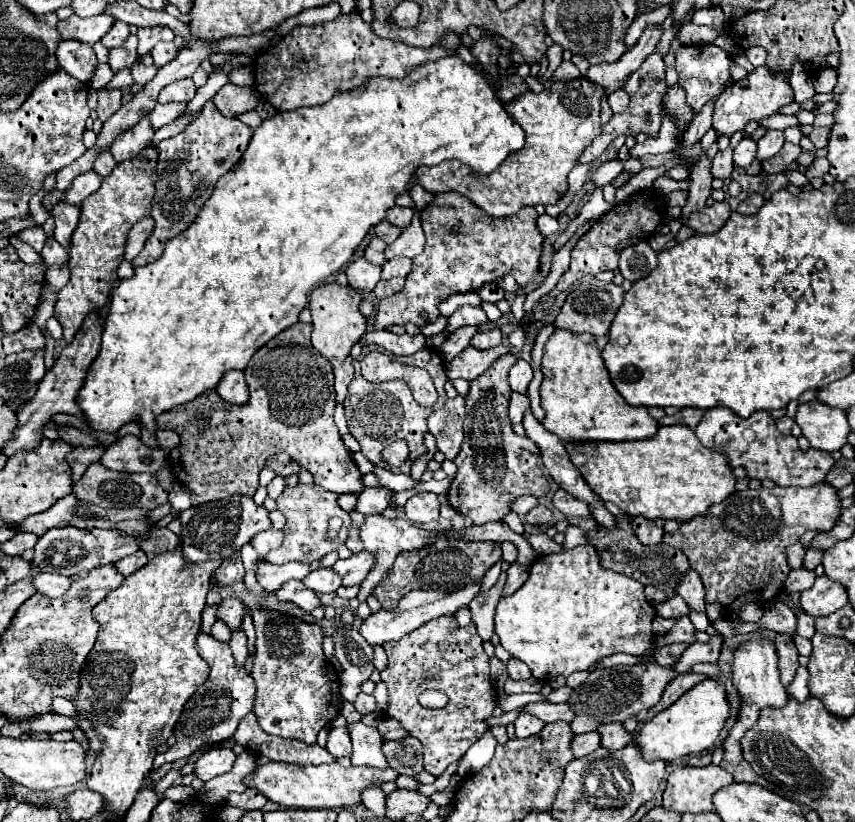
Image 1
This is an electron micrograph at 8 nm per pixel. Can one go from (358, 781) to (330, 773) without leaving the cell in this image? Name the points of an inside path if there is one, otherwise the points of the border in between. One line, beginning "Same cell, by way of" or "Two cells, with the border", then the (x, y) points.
Same cell, by way of (343, 784)

